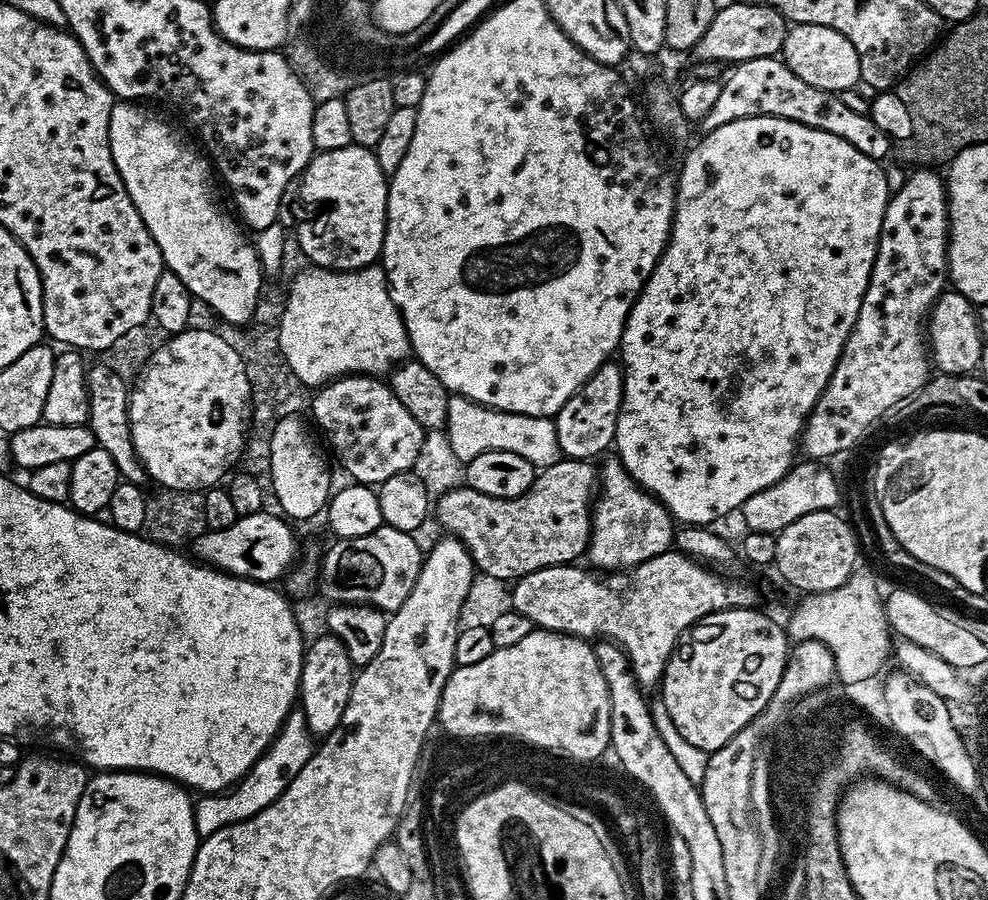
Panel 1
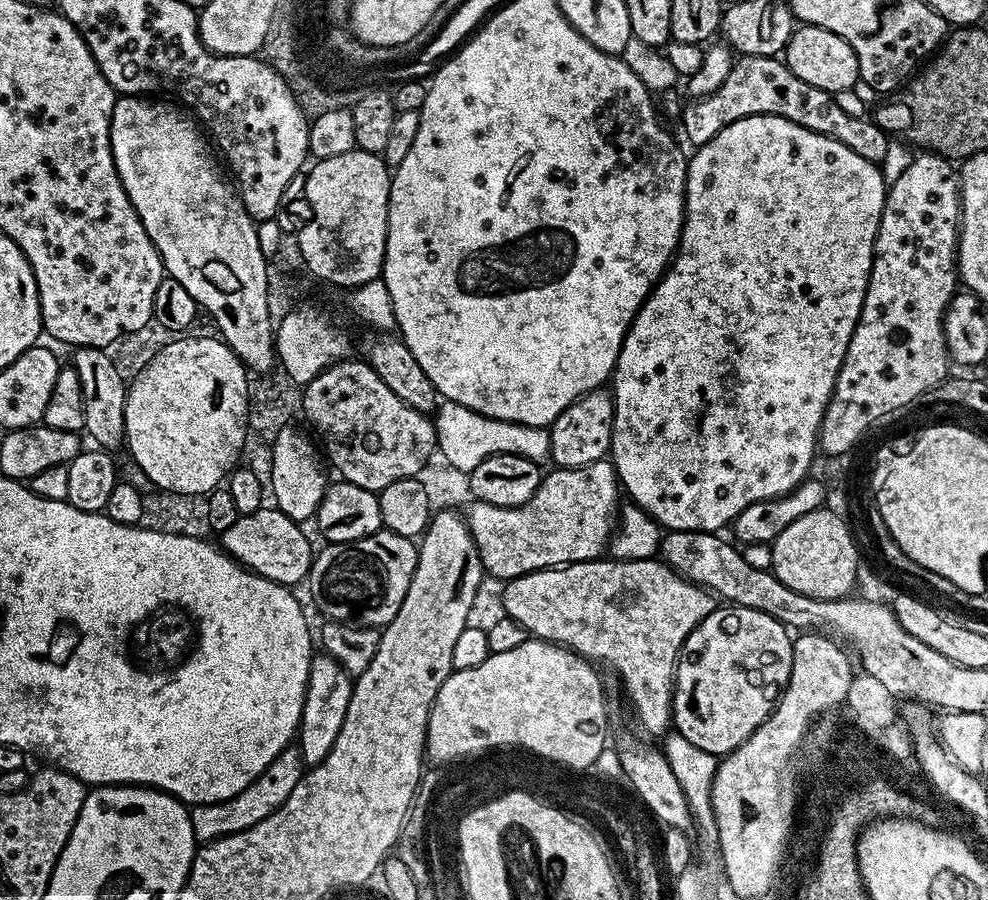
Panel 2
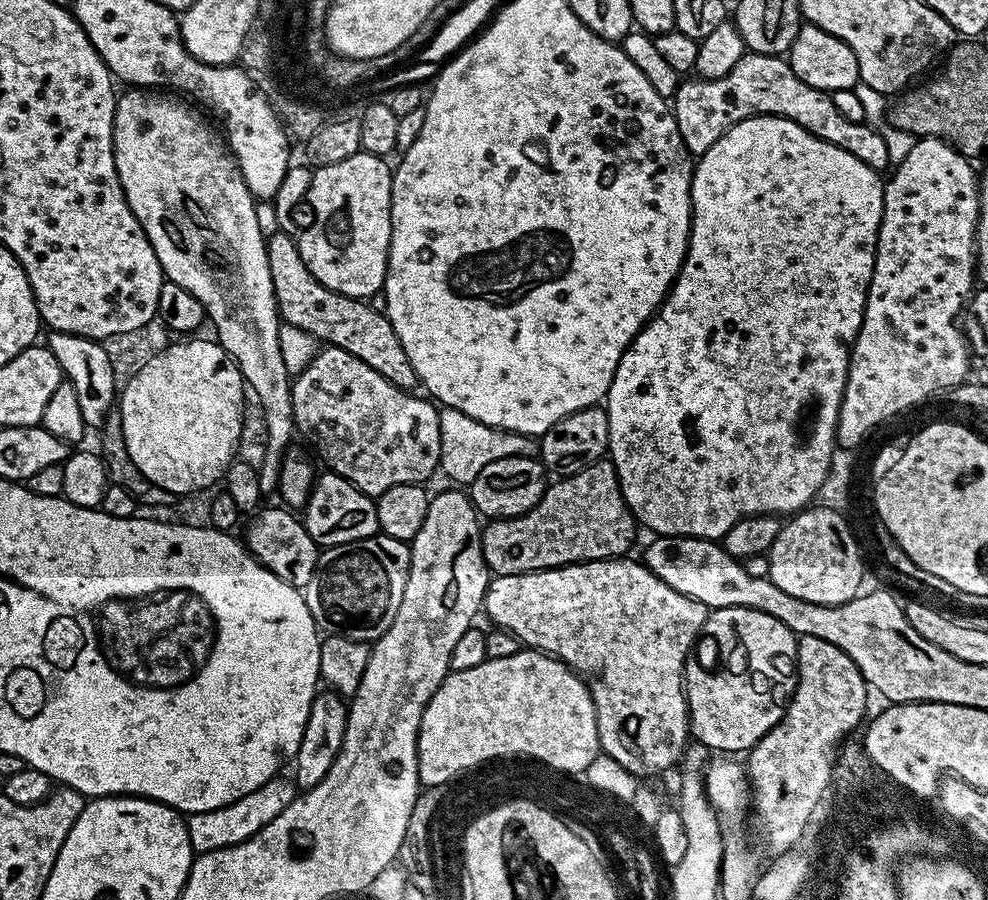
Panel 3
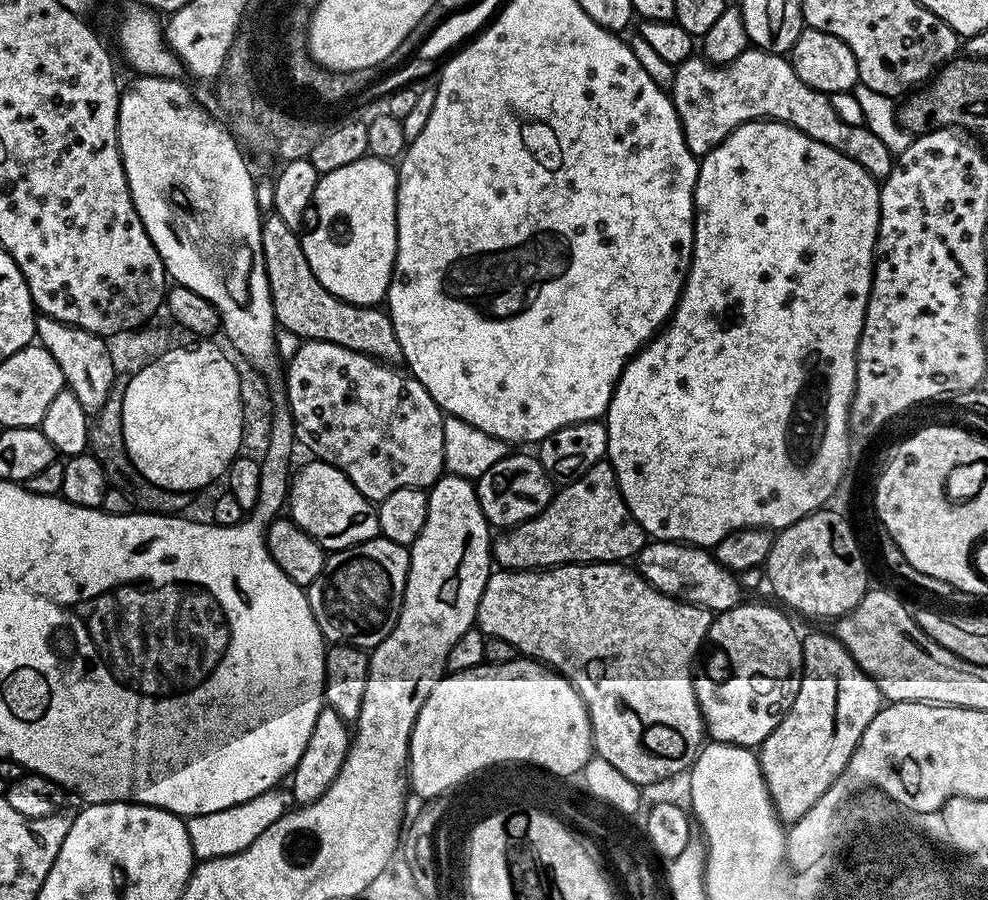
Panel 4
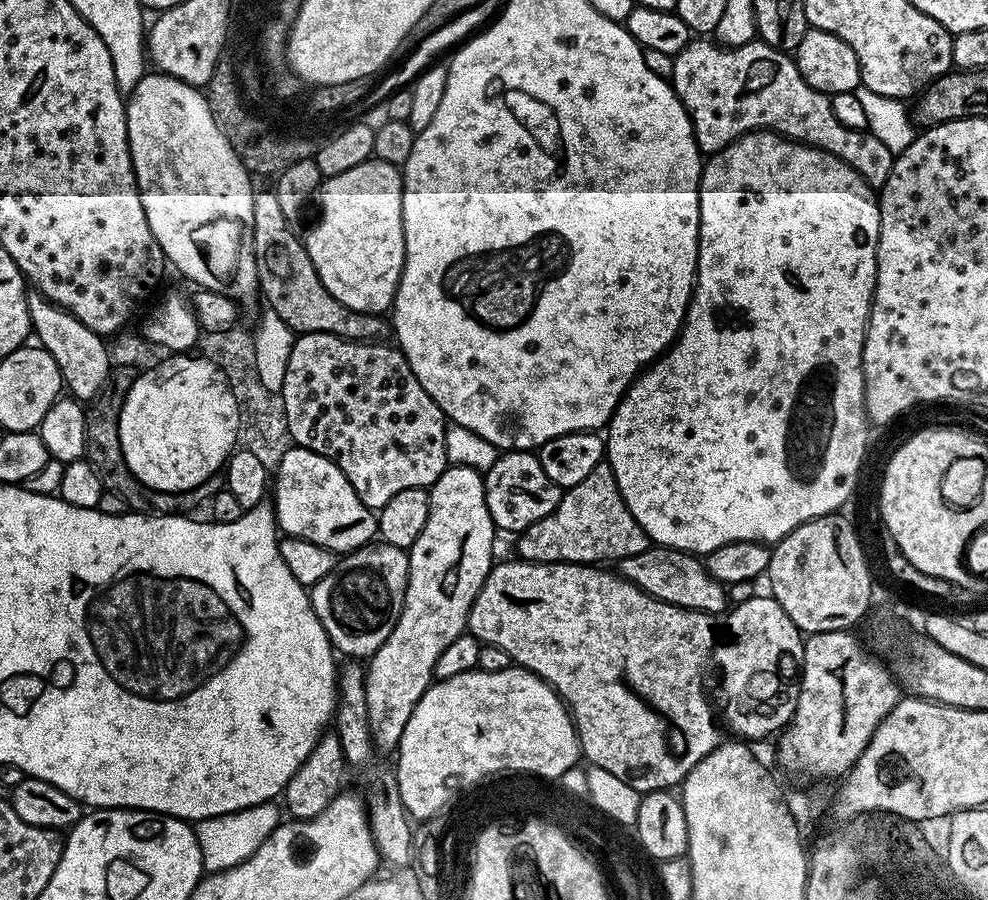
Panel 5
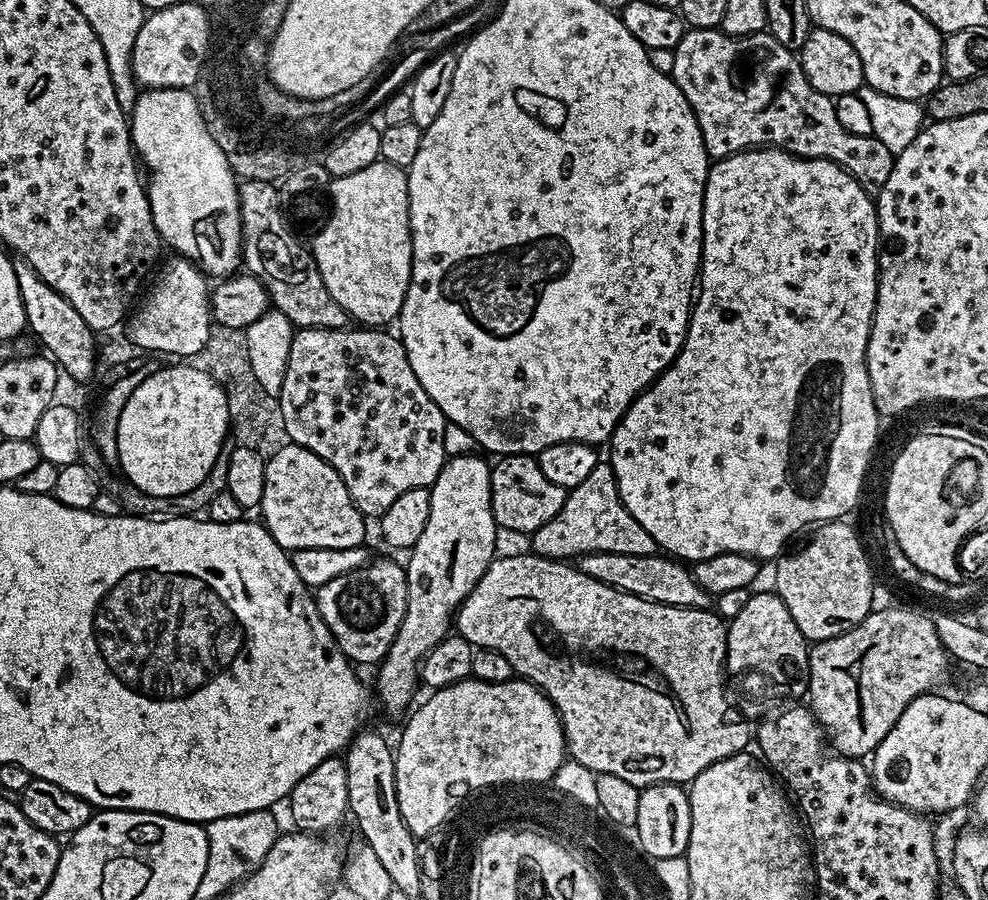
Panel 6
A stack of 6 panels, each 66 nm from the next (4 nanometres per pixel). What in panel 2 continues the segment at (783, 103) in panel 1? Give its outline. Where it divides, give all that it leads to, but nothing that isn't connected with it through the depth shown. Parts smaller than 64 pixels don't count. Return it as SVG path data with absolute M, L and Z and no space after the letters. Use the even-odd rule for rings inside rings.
M740 56L733 63L726 82L722 82L714 94L688 103L683 105L678 123L684 127L684 136L692 146L710 142L710 138L730 126L730 122L738 122L747 116L781 116L806 130L834 138L842 142L842 146L850 146L854 154L877 166L882 164L890 141L889 133L876 125L875 119L846 114L833 93L810 86L810 82L802 82L783 59L774 56Z

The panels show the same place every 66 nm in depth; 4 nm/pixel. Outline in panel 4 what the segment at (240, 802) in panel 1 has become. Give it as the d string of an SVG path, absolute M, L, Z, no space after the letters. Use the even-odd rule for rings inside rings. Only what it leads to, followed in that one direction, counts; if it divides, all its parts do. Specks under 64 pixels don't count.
M277 786L266 790L266 794L258 794L258 798L250 798L250 802L242 802L230 806L214 814L198 814L187 817L186 823L190 834L192 855L198 860L211 860L214 857L229 856L238 850L246 850L262 830L274 826L278 818L282 818L293 807L294 801L283 787Z

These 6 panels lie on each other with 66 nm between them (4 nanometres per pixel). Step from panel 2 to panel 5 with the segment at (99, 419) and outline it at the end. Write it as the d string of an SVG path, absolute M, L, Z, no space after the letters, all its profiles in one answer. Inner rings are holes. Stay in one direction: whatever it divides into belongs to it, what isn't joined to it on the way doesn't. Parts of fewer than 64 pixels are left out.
M32 290L27 293L28 313L32 323L32 332L37 336L39 347L45 348L58 362L60 379L63 387L68 388L73 397L81 402L87 402L97 396L108 382L110 371L110 348L105 337L99 336L90 326L82 326L74 314L70 314L57 304L52 304L39 292Z

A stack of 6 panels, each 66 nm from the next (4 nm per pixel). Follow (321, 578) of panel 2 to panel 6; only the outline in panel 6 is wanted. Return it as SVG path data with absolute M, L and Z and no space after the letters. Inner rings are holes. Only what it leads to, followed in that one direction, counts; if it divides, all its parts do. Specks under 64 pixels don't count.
M376 560L364 564L358 570L350 570L350 574L342 574L342 578L333 578L326 586L315 589L314 599L320 617L326 622L330 634L338 642L344 655L353 665L379 665L390 650L394 638L398 634L398 626L402 626L402 618L406 614L408 601L408 573L403 563L395 564L392 560Z

